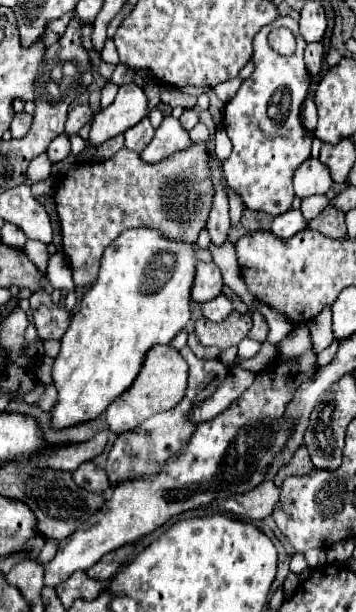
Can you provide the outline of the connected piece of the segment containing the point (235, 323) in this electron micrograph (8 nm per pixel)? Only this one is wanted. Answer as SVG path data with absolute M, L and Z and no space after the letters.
M230 312L222 322L214 324L206 318L196 320L196 336L202 346L216 346L220 350L226 350L230 346L240 344L252 326L250 314L238 314Z

